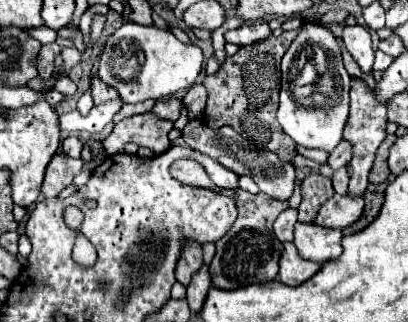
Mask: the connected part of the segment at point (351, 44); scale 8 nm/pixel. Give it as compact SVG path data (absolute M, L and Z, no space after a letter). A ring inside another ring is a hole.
M359 24L345 26L341 39L345 44L345 50L353 56L353 60L359 64L359 68L369 74L373 70L375 51L368 29Z

